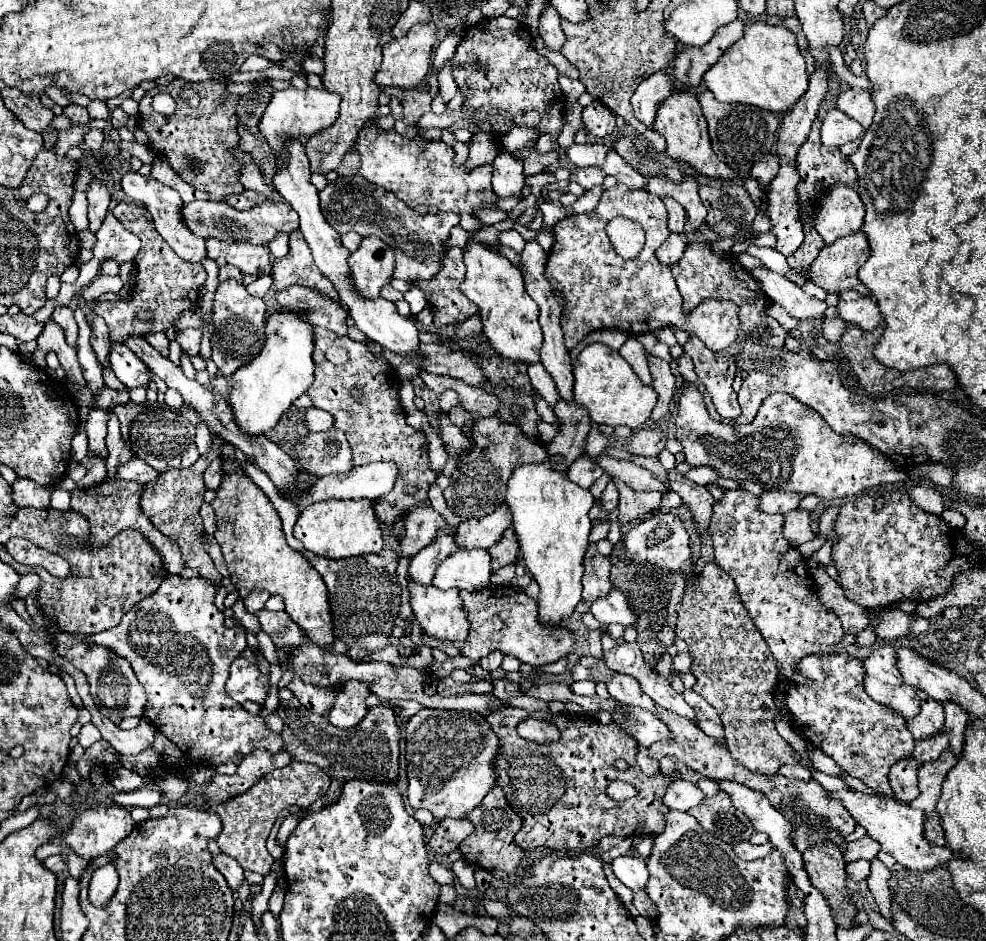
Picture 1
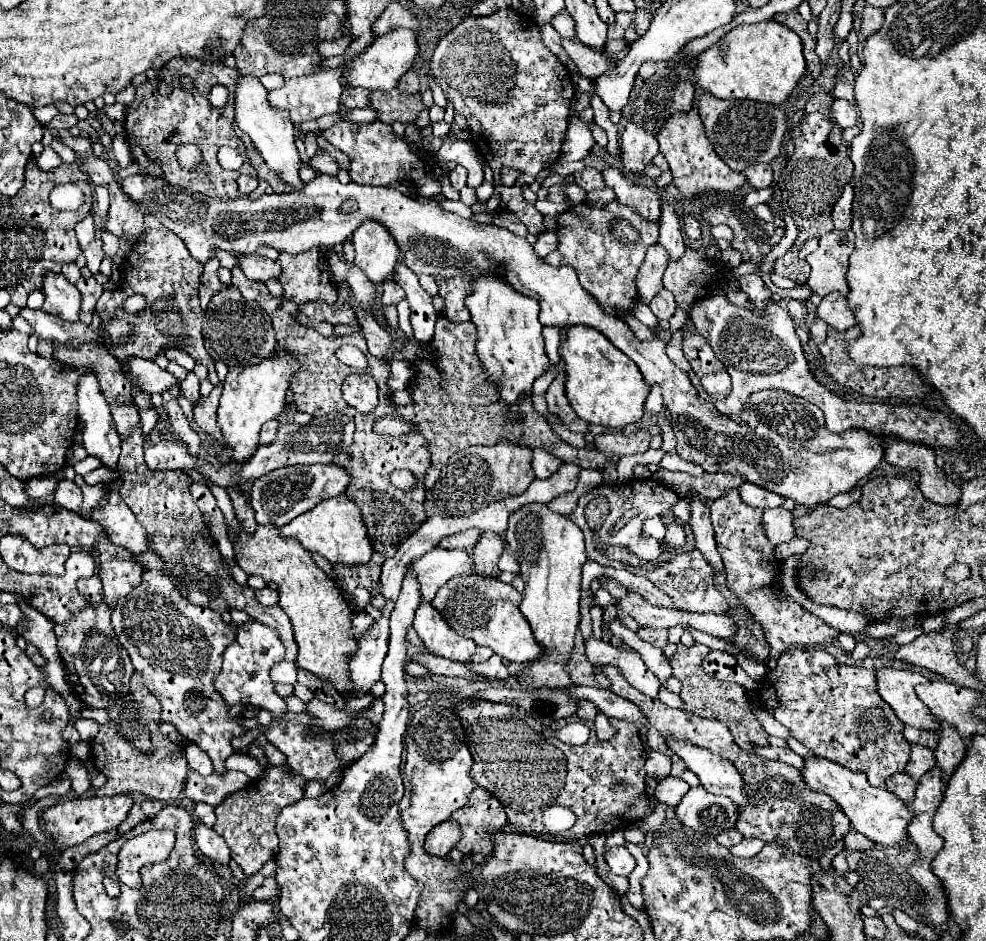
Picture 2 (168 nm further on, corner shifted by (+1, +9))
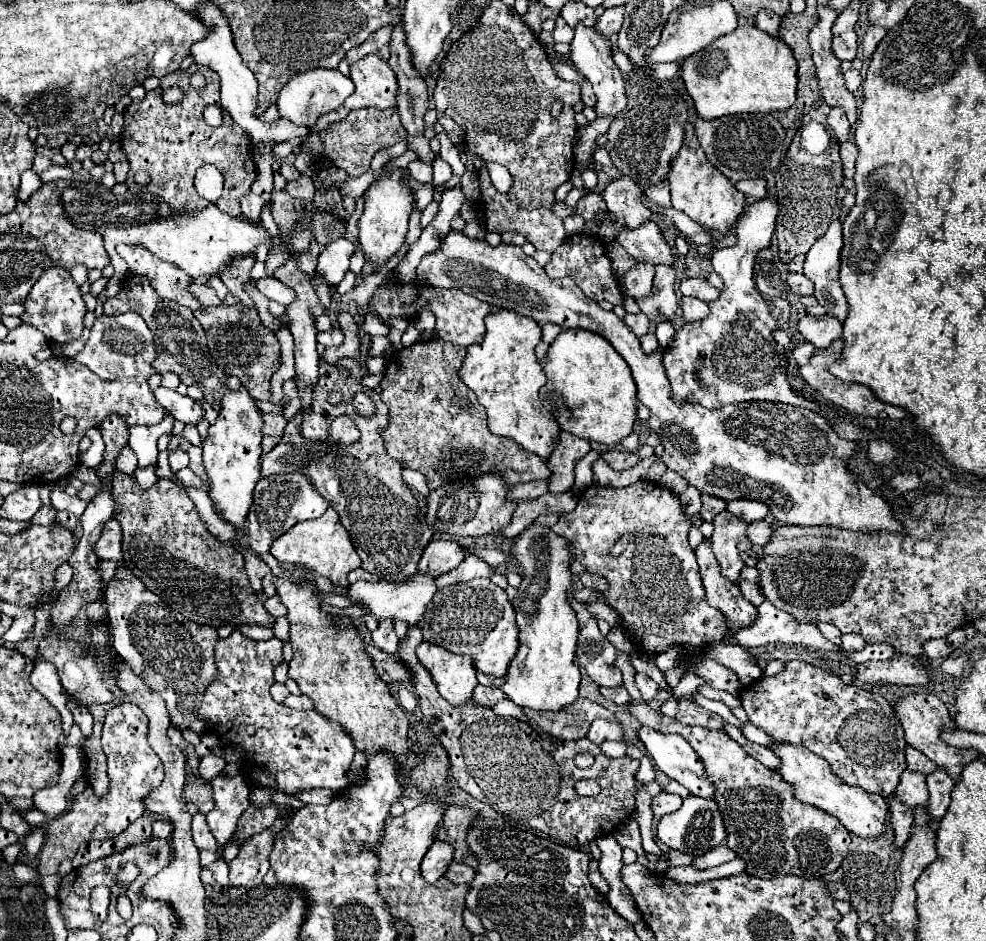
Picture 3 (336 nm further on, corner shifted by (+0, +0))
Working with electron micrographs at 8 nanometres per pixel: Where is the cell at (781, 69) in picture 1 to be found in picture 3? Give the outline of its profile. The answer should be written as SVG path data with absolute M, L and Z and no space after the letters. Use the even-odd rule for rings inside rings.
M753 24L737 26L699 54L693 54L693 58L685 58L685 62L681 62L679 76L695 104L695 112L703 120L729 114L787 110L795 104L797 64L789 46Z

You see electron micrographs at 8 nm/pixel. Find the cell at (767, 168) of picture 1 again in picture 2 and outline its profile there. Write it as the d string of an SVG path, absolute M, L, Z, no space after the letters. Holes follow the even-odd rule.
M756 163L752 167L748 167L746 171L742 171L746 177L748 177L748 183L756 189L762 189L762 187L770 187L772 181L774 181L774 173L772 173L772 167L768 163Z

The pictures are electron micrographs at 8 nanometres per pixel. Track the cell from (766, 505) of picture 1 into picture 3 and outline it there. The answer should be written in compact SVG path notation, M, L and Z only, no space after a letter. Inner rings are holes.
M731 500L727 502L725 510L749 524L755 520L763 520L769 514L769 508L763 502L755 502L755 500Z

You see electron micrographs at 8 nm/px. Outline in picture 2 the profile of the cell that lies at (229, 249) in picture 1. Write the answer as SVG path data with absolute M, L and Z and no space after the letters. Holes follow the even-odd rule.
M248 253L248 255L234 255L236 265L244 271L246 277L254 281L266 281L266 279L276 279L280 275L280 265L276 261L260 257L258 253Z

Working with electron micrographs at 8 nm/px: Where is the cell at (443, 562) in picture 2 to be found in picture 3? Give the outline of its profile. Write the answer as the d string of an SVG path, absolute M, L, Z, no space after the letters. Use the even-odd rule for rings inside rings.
M415 574L413 582L401 582L401 586L393 586L393 582L355 582L349 584L347 598L357 604L363 614L371 614L377 622L387 618L399 618L403 622L419 622L421 614L425 614L425 606L431 602L435 588L435 578L425 578L425 574Z

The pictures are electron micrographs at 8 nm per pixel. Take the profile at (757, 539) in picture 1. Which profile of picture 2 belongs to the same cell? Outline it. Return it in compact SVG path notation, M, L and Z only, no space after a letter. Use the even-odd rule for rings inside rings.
M728 489L720 499L712 501L710 509L716 545L724 561L726 585L764 627L764 635L770 643L770 657L780 659L780 655L788 651L790 645L818 645L836 639L840 635L836 629L808 613L782 591L780 563L774 555L774 545L768 541L764 531L762 509L746 505L740 499L738 489Z

